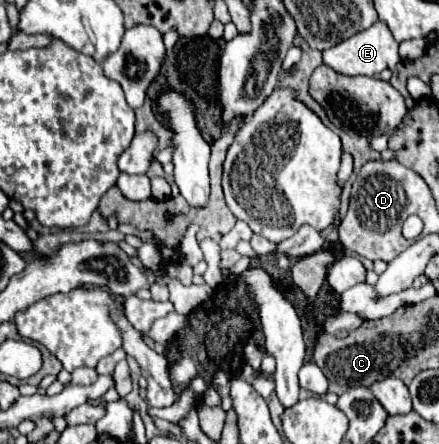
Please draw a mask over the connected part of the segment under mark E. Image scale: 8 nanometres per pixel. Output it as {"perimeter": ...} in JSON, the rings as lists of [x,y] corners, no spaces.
{"perimeter":[[[382,21],[374,23],[370,29],[360,31],[356,35],[352,35],[350,39],[344,39],[342,43],[326,49],[322,55],[324,55],[324,65],[328,65],[334,71],[338,71],[342,75],[348,75],[348,77],[378,75],[384,69],[394,69],[398,65],[398,61],[400,61],[398,41],[392,37],[388,25],[382,23]]]}

